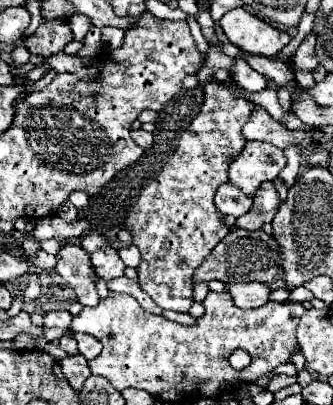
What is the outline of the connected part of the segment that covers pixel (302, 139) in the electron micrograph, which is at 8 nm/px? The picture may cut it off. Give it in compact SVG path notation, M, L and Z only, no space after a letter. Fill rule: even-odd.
M254 105L252 117L246 121L242 129L244 137L250 141L268 141L280 149L286 149L290 145L298 145L300 153L304 153L314 137L310 131L290 131L276 119L272 119L260 105Z

